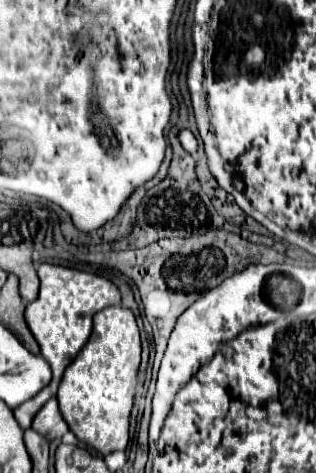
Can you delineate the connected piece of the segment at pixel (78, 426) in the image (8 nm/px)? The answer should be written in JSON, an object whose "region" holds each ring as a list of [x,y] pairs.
{"region":[[[107,307],[93,317],[93,333],[59,385],[59,409],[75,437],[101,455],[123,451],[129,443],[129,417],[135,399],[141,341],[135,315],[127,307]]]}

